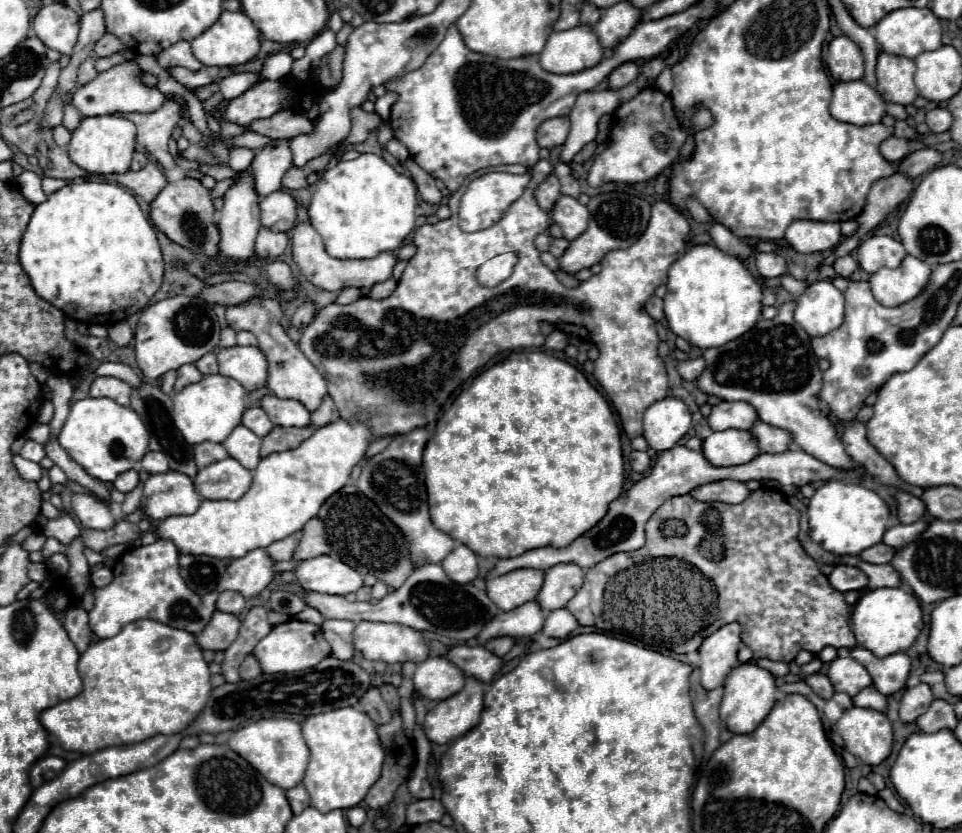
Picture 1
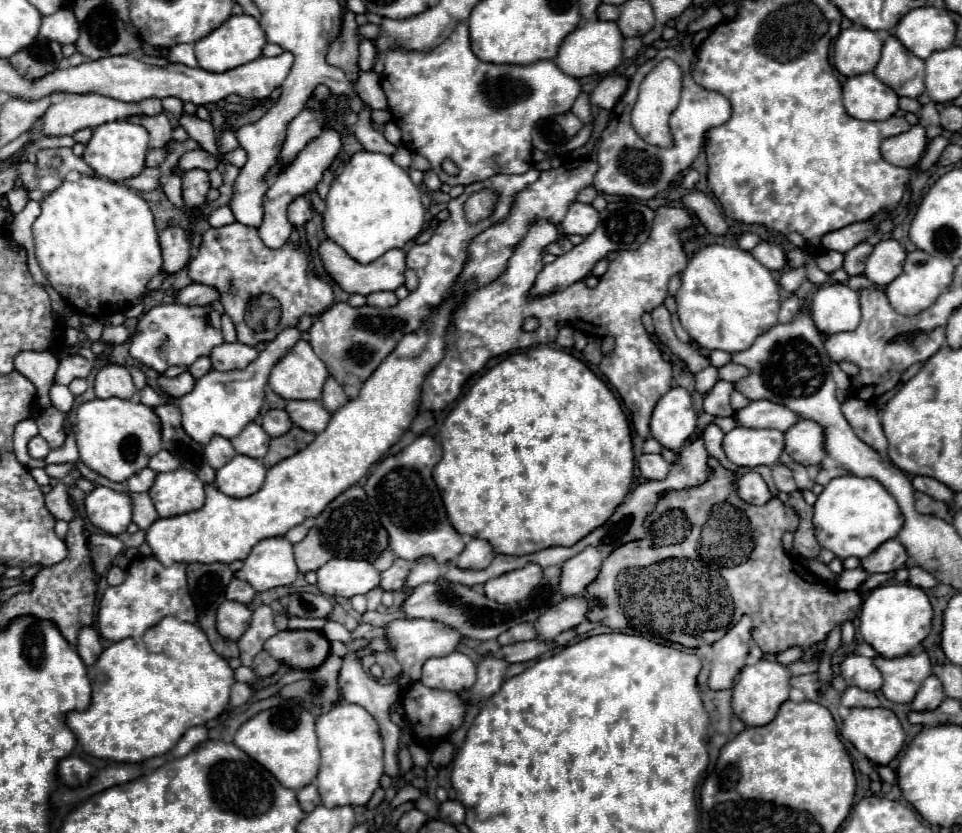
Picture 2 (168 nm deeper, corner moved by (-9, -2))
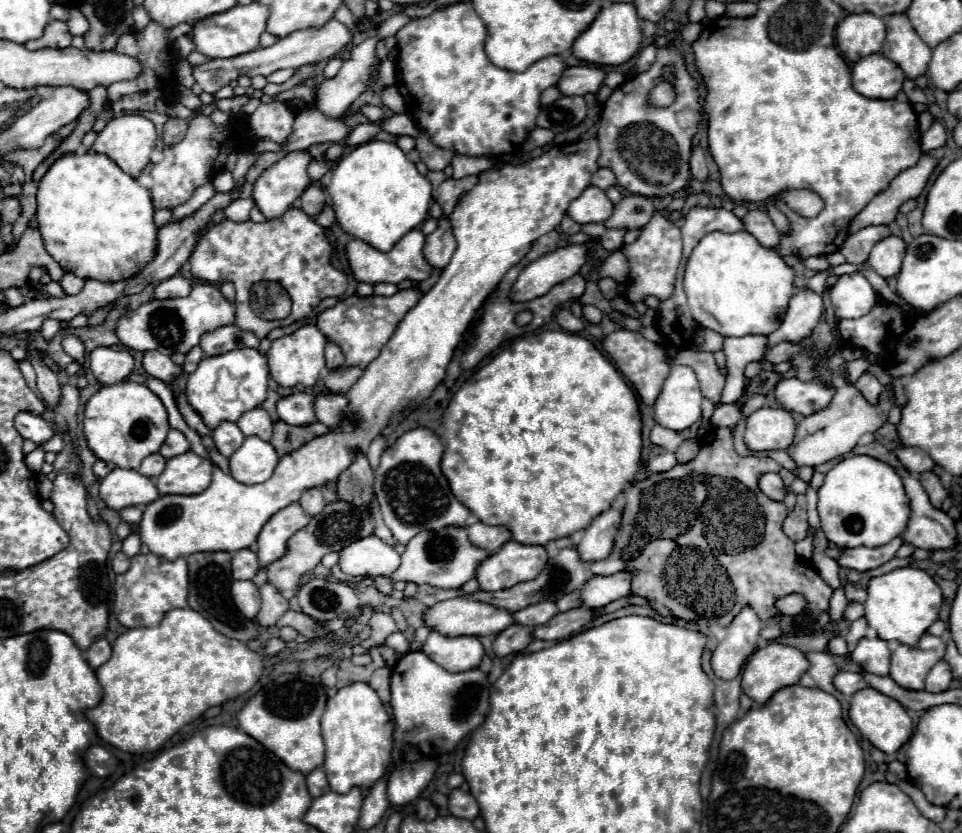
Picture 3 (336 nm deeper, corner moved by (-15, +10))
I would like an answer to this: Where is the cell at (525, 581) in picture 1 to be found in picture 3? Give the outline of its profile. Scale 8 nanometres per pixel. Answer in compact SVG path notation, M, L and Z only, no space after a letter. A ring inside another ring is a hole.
M510 540L478 566L476 578L480 582L480 590L496 592L534 580L546 562L548 554L544 546L524 546Z

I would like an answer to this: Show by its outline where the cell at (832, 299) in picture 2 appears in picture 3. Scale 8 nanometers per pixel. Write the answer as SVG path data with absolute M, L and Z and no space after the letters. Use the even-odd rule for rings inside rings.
M844 274L830 288L830 302L838 320L860 318L870 312L870 308L878 302L878 296L864 276Z

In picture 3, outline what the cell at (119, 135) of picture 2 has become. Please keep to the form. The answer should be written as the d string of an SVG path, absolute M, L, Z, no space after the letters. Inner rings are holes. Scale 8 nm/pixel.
M122 114L112 118L106 128L98 134L96 142L92 144L94 152L106 154L108 158L112 158L122 172L126 172L132 178L138 178L138 174L146 168L146 164L150 162L150 154L156 146L156 128L152 124L152 120L144 118L142 114Z

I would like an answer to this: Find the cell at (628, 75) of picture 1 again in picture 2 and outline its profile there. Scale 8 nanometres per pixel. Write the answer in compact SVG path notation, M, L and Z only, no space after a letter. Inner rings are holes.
M606 76L588 94L590 104L604 108L604 110L610 110L618 102L618 96L622 96L622 92L626 92L626 88L628 88L628 80L624 76Z

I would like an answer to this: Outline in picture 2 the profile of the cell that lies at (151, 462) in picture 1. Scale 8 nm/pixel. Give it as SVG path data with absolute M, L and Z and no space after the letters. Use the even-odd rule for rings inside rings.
M160 450L156 456L150 458L150 464L148 466L154 472L172 472L172 470L180 468L180 462L168 450Z

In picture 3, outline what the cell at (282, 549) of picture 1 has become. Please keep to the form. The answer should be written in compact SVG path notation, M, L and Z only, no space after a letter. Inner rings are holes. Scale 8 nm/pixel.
M312 488L312 490L304 492L302 498L300 498L300 504L302 504L304 512L308 512L308 516L316 516L316 514L320 514L322 508L326 506L324 496L322 496L322 492L320 492L318 488Z

